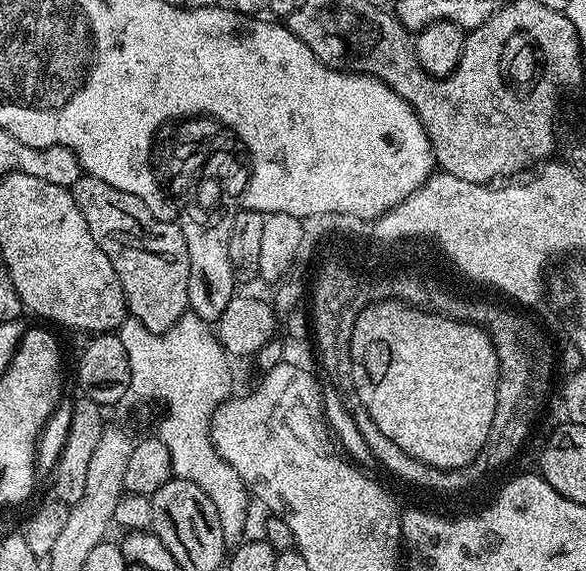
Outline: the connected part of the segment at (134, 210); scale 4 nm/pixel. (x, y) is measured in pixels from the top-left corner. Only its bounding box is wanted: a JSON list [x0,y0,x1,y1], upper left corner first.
[69,174,189,331]

